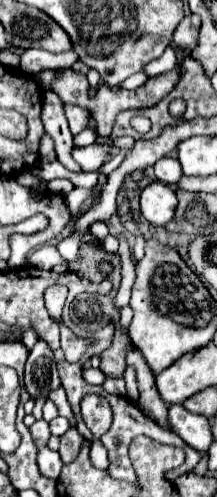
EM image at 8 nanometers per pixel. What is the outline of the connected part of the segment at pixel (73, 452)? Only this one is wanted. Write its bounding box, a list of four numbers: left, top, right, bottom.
[58,427,84,463]

